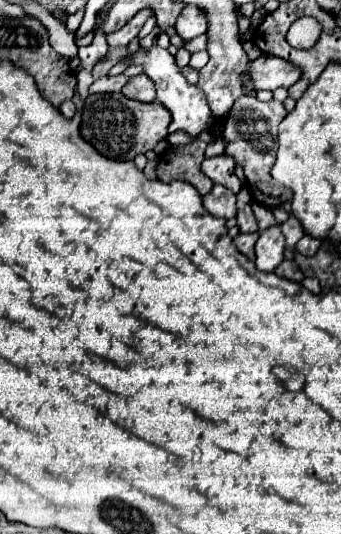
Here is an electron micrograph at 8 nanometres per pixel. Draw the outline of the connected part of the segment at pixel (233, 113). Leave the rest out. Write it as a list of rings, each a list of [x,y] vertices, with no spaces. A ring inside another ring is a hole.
[[[246,95],[246,97],[240,97],[234,101],[232,109],[228,111],[228,115],[224,119],[224,129],[222,129],[222,139],[226,143],[228,155],[234,157],[234,161],[244,167],[248,189],[250,189],[254,201],[268,209],[280,207],[282,203],[292,199],[292,193],[284,185],[274,181],[270,175],[270,169],[272,169],[274,157],[276,157],[276,149],[278,149],[278,125],[282,123],[282,119],[286,115],[288,115],[288,111],[284,109],[284,105],[280,101],[272,99],[268,103],[262,103],[254,95]]]

